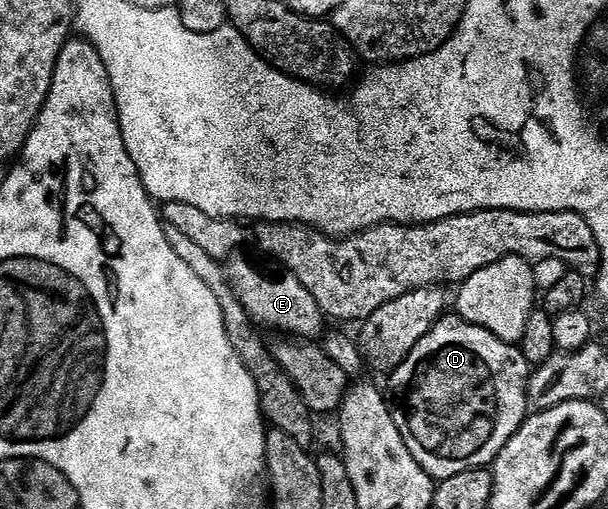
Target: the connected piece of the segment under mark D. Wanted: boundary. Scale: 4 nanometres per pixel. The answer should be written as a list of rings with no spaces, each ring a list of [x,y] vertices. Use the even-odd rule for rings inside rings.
[[[457,317],[438,320],[420,345],[398,366],[389,372],[390,395],[396,429],[404,437],[404,445],[416,457],[418,464],[430,474],[431,479],[441,481],[456,477],[456,473],[471,471],[477,467],[489,468],[508,441],[522,428],[528,418],[526,386],[532,368],[524,357],[521,346],[500,341],[488,329],[480,329]]]

